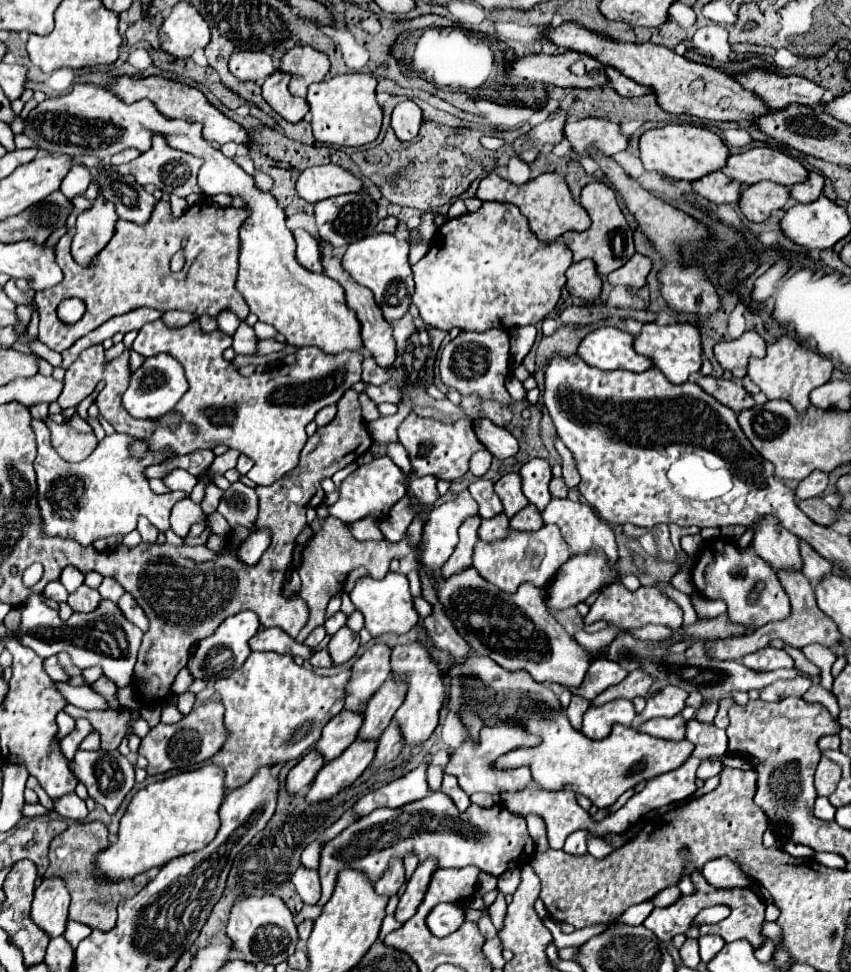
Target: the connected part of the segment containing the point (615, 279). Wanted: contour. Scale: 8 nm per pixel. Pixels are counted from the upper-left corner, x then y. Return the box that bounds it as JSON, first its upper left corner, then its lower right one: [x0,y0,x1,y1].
[606,254,652,288]

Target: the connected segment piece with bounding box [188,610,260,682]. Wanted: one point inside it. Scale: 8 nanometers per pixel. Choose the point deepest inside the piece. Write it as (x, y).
(217, 656)

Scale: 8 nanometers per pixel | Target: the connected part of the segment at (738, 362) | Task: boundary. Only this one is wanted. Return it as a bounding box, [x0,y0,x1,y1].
[714,332,766,378]

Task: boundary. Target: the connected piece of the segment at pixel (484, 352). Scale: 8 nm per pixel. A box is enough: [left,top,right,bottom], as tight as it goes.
[440,330,512,406]

